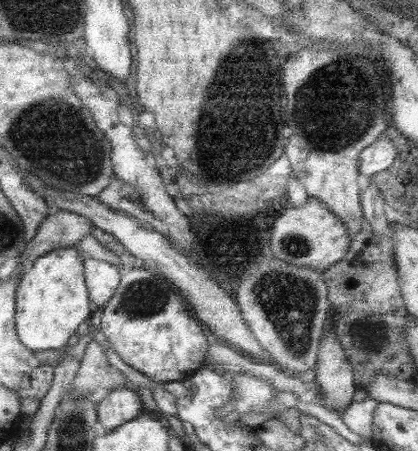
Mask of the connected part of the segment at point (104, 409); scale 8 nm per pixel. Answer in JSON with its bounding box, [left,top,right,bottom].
[96,387,144,430]

